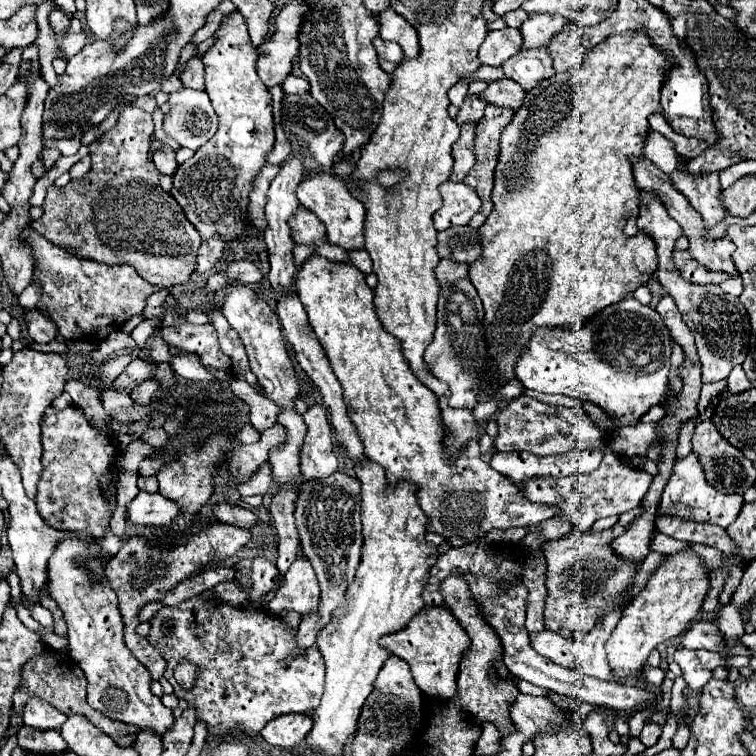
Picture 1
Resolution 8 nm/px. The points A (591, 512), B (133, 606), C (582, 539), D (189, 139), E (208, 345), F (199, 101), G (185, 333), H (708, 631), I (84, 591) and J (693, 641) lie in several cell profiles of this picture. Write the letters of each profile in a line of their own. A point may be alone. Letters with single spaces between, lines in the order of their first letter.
A
B
C
D F
E G
H J
I

